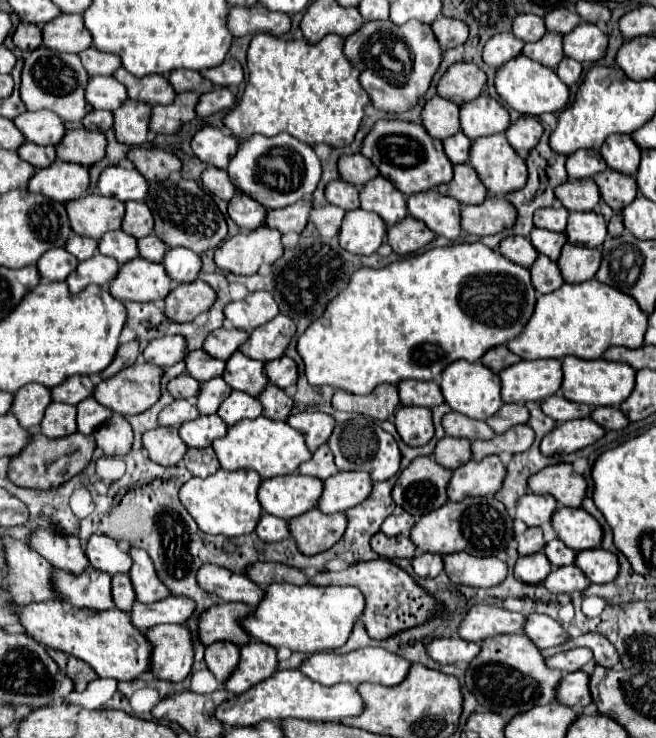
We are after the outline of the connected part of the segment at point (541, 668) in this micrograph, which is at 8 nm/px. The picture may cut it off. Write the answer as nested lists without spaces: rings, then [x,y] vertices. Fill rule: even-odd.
[[[506,634],[484,640],[480,654],[472,660],[466,672],[466,688],[476,696],[478,704],[500,714],[504,720],[528,712],[538,704],[554,702],[560,680],[562,672],[548,668],[540,648],[536,648],[536,644],[524,634]]]

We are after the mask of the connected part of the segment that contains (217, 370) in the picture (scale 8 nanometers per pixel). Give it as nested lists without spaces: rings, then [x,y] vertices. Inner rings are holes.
[[[192,350],[184,356],[184,364],[186,364],[186,372],[192,378],[196,378],[198,382],[204,382],[216,376],[222,376],[226,362],[208,356],[204,350]]]

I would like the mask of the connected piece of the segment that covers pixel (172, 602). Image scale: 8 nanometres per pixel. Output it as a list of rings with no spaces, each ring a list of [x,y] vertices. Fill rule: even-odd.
[[[168,596],[166,600],[158,600],[154,604],[134,604],[132,608],[132,624],[142,632],[166,624],[166,622],[186,622],[194,614],[196,602],[188,596]]]

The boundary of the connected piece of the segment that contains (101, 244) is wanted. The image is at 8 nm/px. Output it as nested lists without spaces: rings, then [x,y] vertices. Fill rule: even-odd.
[[[112,230],[112,232],[104,234],[98,240],[98,250],[100,250],[100,254],[116,258],[118,264],[126,264],[128,260],[138,256],[136,240],[122,230]]]

